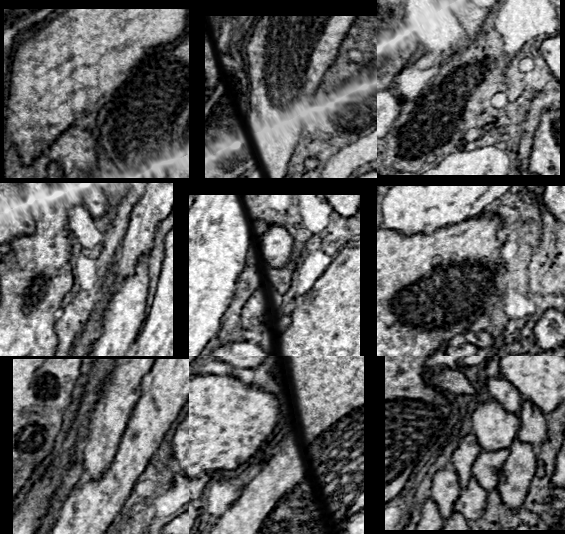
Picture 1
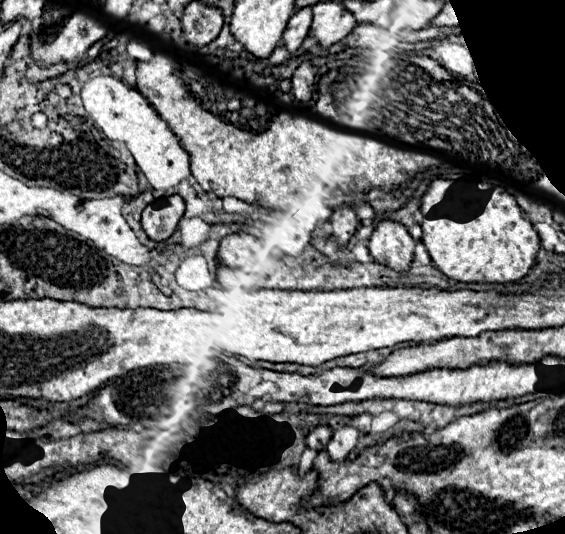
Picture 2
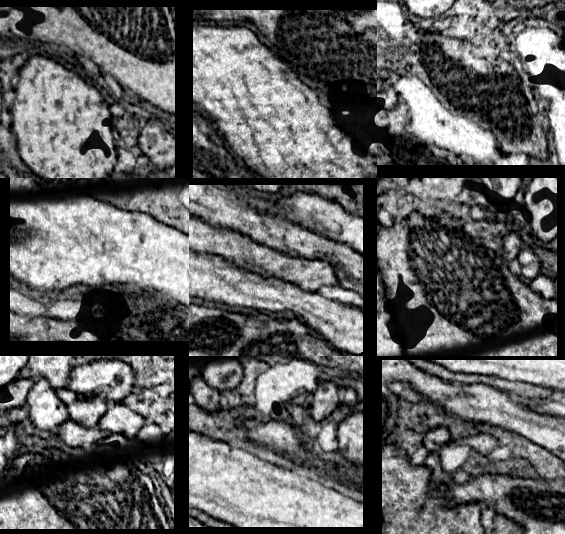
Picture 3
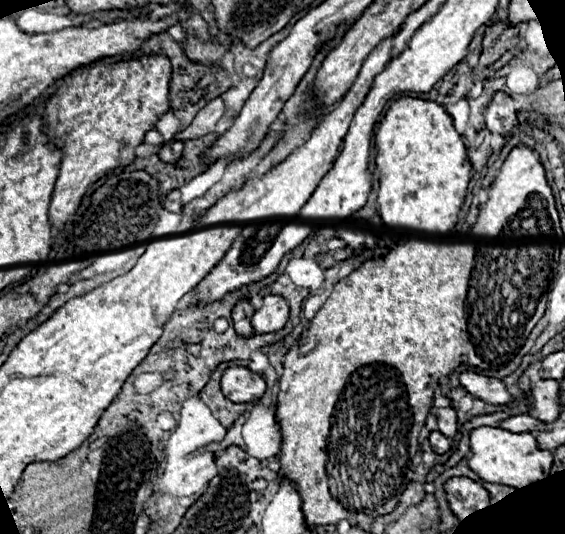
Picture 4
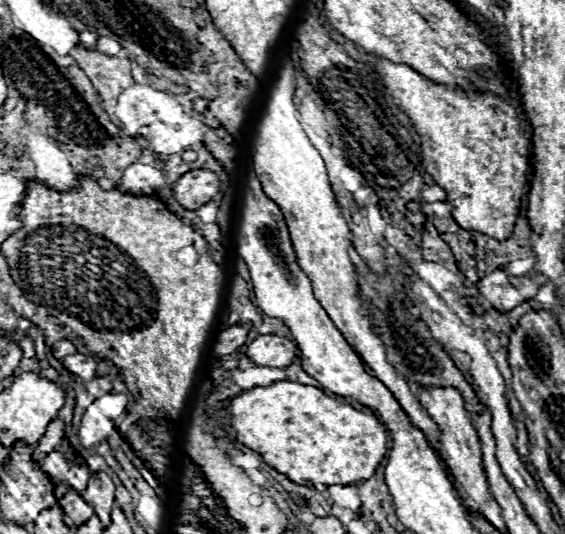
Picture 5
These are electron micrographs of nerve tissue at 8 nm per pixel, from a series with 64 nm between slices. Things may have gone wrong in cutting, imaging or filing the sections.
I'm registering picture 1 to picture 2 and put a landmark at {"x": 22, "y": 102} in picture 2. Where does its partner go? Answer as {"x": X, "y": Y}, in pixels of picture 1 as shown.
{"x": 528, "y": 93}

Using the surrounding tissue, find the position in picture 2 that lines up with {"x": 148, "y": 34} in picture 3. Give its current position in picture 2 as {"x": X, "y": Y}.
{"x": 507, "y": 148}

